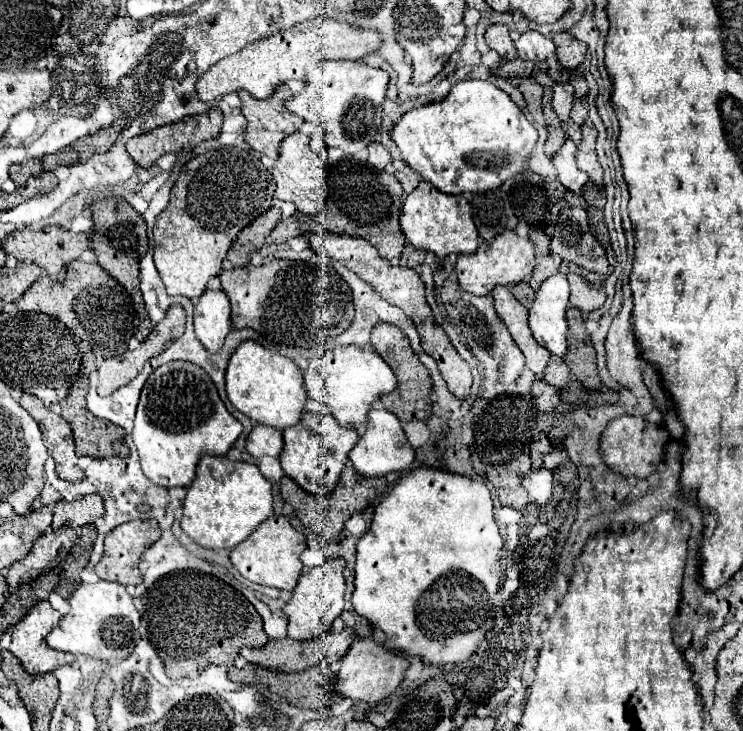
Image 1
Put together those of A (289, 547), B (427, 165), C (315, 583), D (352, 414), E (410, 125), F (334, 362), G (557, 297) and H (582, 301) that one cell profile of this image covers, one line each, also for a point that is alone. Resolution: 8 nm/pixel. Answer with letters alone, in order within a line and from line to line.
A
B E
C
D F
G
H

